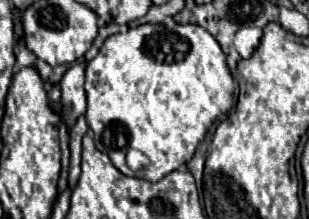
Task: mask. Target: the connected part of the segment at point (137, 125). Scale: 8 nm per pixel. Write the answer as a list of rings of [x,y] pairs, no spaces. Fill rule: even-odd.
[[[142,24],[130,28],[126,34],[120,32],[110,36],[102,44],[98,56],[86,64],[84,88],[88,96],[86,122],[94,132],[96,148],[108,154],[122,174],[150,182],[158,182],[172,170],[184,166],[194,156],[208,128],[235,105],[234,80],[226,56],[214,36],[196,24],[176,24],[174,28],[166,28],[164,24]],[[130,148],[142,150],[150,158],[150,164],[138,172],[130,170],[126,166],[126,152]]]

